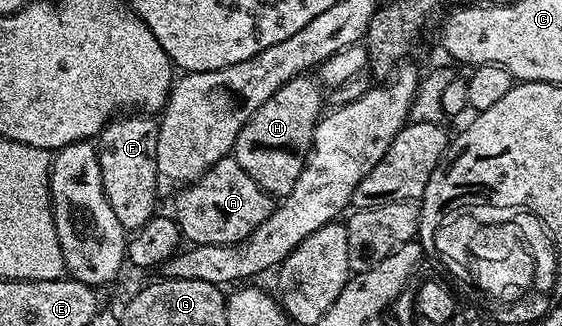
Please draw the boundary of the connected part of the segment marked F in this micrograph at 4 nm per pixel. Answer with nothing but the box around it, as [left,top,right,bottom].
[97,114,158,230]

